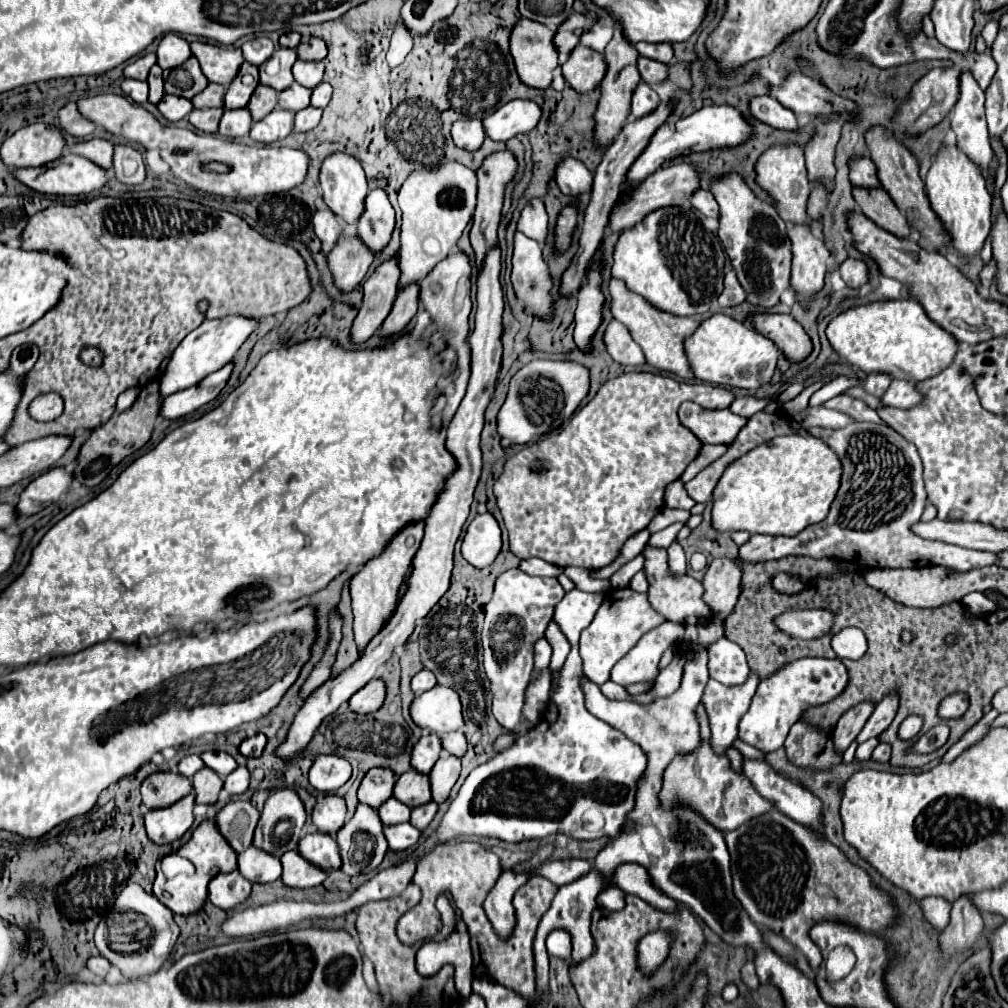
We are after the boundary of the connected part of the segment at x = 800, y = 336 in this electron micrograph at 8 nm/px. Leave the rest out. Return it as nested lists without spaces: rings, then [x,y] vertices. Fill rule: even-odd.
[[[756,315],[750,325],[768,339],[772,339],[790,363],[800,363],[812,353],[810,337],[802,329],[802,325],[796,323],[790,315]]]

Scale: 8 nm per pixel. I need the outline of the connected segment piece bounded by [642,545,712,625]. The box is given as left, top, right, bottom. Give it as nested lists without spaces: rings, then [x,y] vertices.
[[[646,545],[642,549],[642,555],[644,555],[644,575],[650,583],[650,589],[648,589],[648,601],[650,605],[660,613],[664,615],[668,621],[674,621],[674,623],[680,623],[680,625],[696,625],[704,619],[708,619],[712,613],[708,609],[708,605],[702,601],[702,593],[704,593],[704,587],[700,581],[692,579],[690,575],[672,575],[670,569],[668,569],[668,553],[666,549],[662,547],[652,547],[652,545]]]

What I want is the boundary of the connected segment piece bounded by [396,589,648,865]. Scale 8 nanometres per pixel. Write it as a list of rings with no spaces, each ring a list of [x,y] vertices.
[[[572,589],[556,605],[554,621],[560,625],[560,629],[568,637],[572,649],[562,667],[558,689],[550,695],[550,705],[548,705],[548,713],[544,713],[544,721],[540,721],[540,725],[536,725],[534,729],[518,735],[512,749],[506,749],[504,753],[498,753],[484,765],[478,765],[466,777],[464,785],[460,787],[456,799],[450,803],[450,809],[446,811],[438,829],[422,845],[418,845],[410,855],[402,857],[396,865],[420,857],[426,849],[434,845],[448,843],[464,835],[494,837],[506,843],[520,843],[530,839],[544,839],[556,833],[568,835],[572,839],[584,839],[584,841],[598,839],[604,835],[614,839],[622,833],[628,821],[628,813],[636,807],[636,791],[638,791],[638,783],[646,775],[648,755],[642,751],[638,743],[630,741],[624,733],[610,727],[608,723],[596,719],[584,707],[584,695],[580,691],[582,661],[578,655],[578,637],[580,637],[580,631],[586,629],[586,625],[594,619],[600,603],[602,603],[602,593],[584,593],[584,591]]]

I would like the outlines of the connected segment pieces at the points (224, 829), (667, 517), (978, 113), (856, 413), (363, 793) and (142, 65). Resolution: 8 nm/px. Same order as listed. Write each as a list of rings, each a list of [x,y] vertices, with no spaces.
[[[232,801],[216,815],[220,833],[236,853],[242,853],[248,845],[252,845],[258,815],[258,809],[250,801]]]
[[[664,507],[652,521],[650,521],[650,525],[648,525],[648,531],[650,533],[656,533],[656,531],[660,531],[660,529],[666,529],[668,525],[672,525],[672,523],[676,523],[676,521],[682,521],[682,523],[686,523],[688,519],[690,519],[690,511],[682,511],[682,509],[668,509],[668,507]]]
[[[962,71],[960,77],[960,99],[952,109],[952,129],[956,133],[956,147],[962,149],[982,171],[982,177],[988,183],[988,191],[990,195],[996,193],[996,181],[992,177],[992,161],[994,161],[994,151],[990,147],[990,139],[988,139],[988,125],[986,125],[986,117],[984,117],[984,91],[978,87],[978,83],[974,81],[974,77],[968,71]]]
[[[838,395],[830,401],[824,403],[824,407],[828,409],[836,409],[844,415],[848,415],[852,421],[868,421],[868,423],[878,423],[878,425],[886,425],[878,413],[874,413],[874,409],[870,409],[864,401],[848,397],[848,395]]]
[[[374,767],[374,769],[370,769],[366,773],[366,777],[360,783],[358,801],[378,809],[382,803],[386,803],[392,797],[392,789],[394,789],[394,773],[392,773],[392,769]]]
[[[148,53],[144,57],[138,57],[134,63],[130,63],[126,69],[124,69],[124,75],[130,77],[130,79],[140,79],[140,81],[146,81],[148,73],[150,73],[150,67],[156,63],[156,55],[154,53]]]

